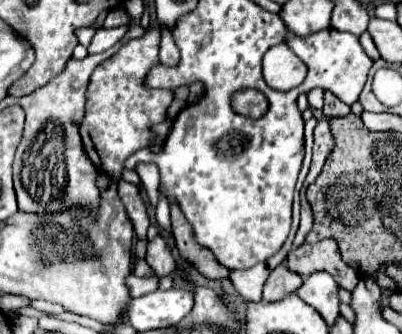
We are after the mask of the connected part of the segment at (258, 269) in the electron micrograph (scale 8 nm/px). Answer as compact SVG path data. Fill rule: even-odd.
M291 238L285 242L285 246L277 254L273 254L265 262L257 264L257 266L253 266L249 270L233 270L231 272L231 282L239 290L239 294L245 296L245 298L249 298L249 300L259 302L265 280L285 260L285 256L289 254L289 250L291 250Z

